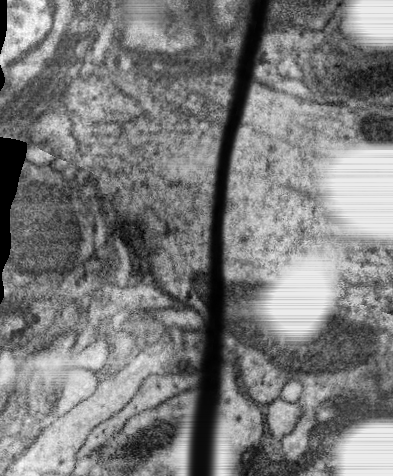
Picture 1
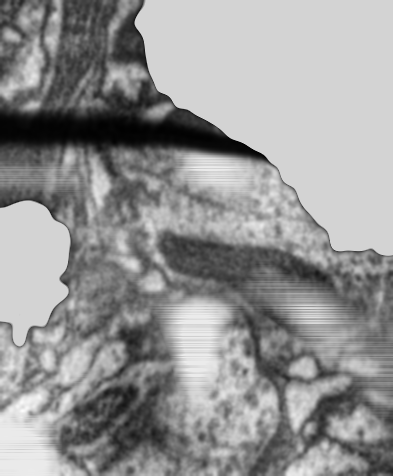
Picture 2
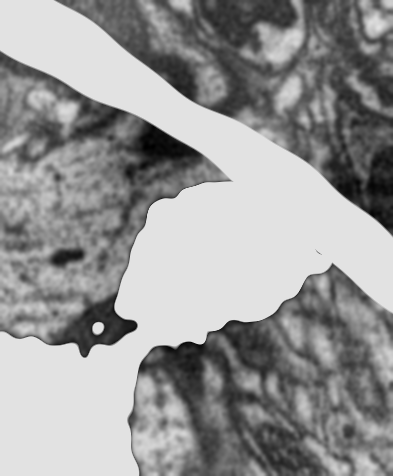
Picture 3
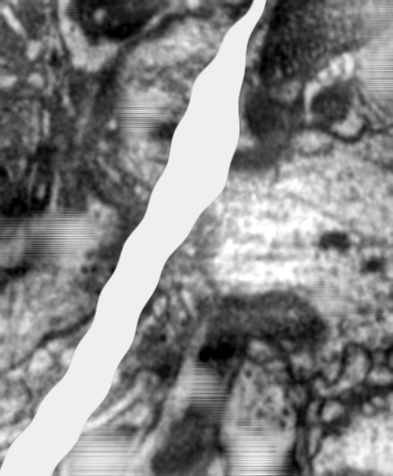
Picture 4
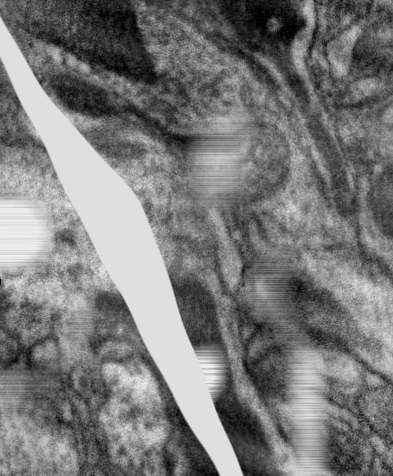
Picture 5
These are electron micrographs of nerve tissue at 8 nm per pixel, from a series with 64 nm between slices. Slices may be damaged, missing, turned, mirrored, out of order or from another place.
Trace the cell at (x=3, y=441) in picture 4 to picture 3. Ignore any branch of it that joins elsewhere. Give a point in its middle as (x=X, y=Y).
(x=337, y=468)

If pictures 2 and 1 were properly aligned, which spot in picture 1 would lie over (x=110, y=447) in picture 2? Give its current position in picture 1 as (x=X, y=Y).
(x=151, y=471)

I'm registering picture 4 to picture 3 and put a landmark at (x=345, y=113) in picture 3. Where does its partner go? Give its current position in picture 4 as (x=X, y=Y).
(x=31, y=121)

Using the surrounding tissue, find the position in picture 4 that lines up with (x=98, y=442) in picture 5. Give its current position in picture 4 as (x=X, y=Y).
(x=295, y=442)

